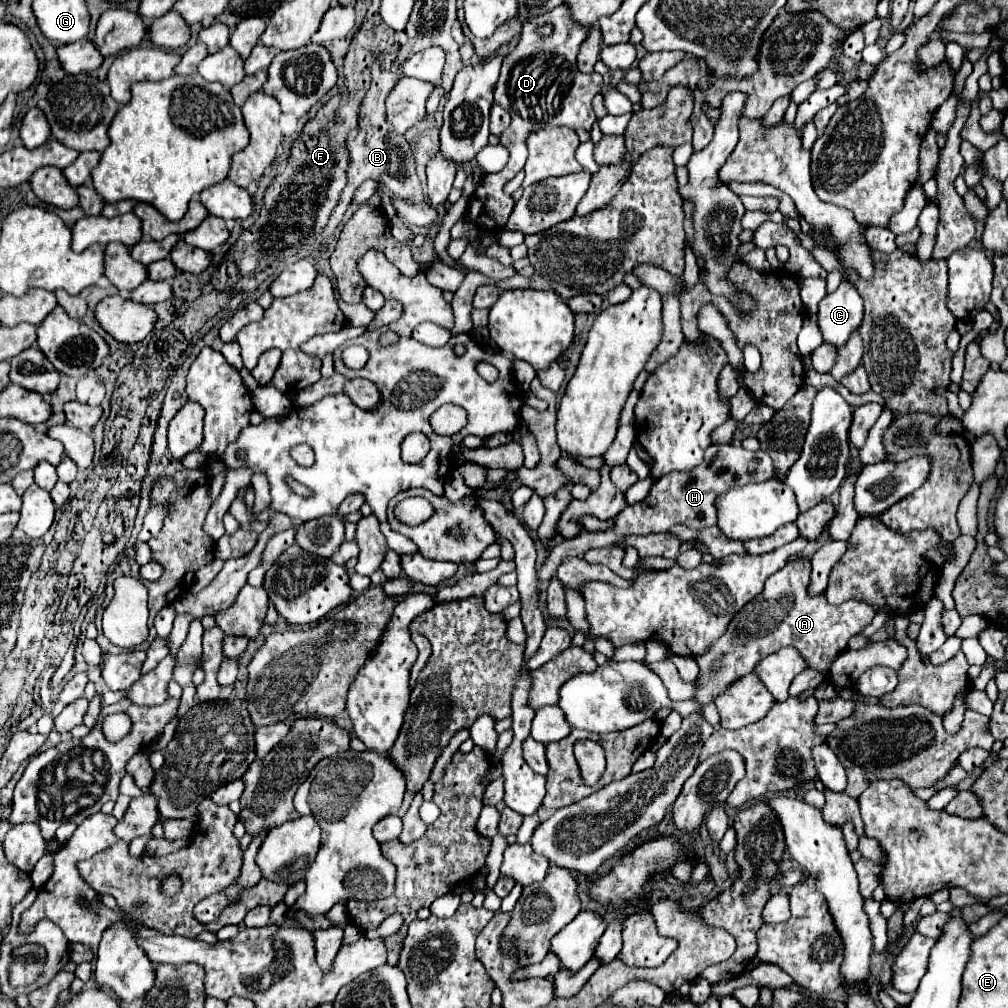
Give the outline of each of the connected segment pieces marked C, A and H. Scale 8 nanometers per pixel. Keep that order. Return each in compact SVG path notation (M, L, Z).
M843 282L817 306L817 326L823 340L837 348L845 346L847 338L861 328L863 316L863 300L851 282Z
M795 558L767 578L765 590L759 594L759 598L747 602L733 616L727 634L721 636L711 646L711 650L697 660L701 670L697 678L701 684L701 690L697 692L699 702L711 702L733 680L749 674L761 658L785 646L797 648L799 654L805 658L807 668L813 668L819 674L827 676L831 662L835 662L835 658L847 650L849 638L871 624L871 620L875 618L875 606L859 598L847 600L839 606L831 606L825 598L825 592L811 596L809 584L811 562L807 558Z
M713 444L711 448L705 450L705 460L703 464L695 466L695 470L689 472L671 472L665 474L663 478L655 480L651 486L649 496L633 506L627 506L621 514L615 516L615 522L609 530L597 530L597 532L583 532L577 538L565 540L557 544L549 556L545 558L543 566L537 570L537 580L543 584L551 576L555 576L555 570L559 562L567 556L583 556L591 548L603 548L603 546L615 546L621 542L621 538L637 534L653 534L653 532L667 532L669 528L677 524L685 524L693 530L703 530L707 526L717 524L717 510L715 502L719 494L725 494L731 488L741 488L751 482L767 482L775 478L775 466L771 462L771 456L763 450L749 452L743 446L733 446L733 444Z

